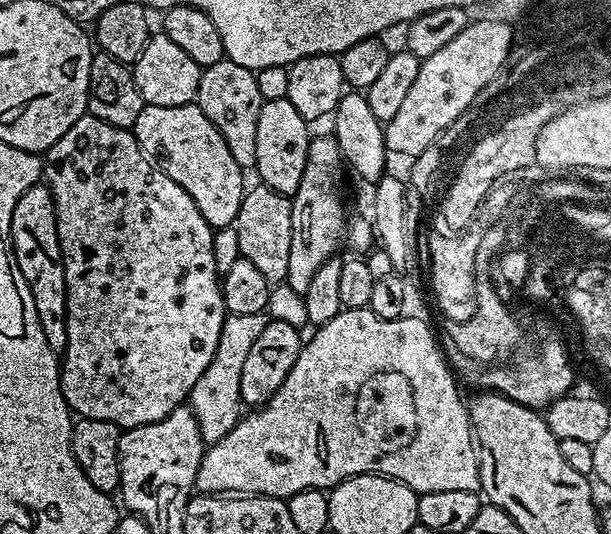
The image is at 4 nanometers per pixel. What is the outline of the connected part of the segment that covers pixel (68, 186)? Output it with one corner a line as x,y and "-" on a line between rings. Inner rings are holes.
86,112
82,118
75,120
63,136
43,154
43,182
49,187
55,200
55,216
61,255
65,265
67,280
67,344
60,359
61,391
67,400
70,411
74,415
95,420
107,420
111,424
128,428
151,424
155,420
163,420
175,407
188,399
195,388
199,376
207,372
207,364
211,364
211,356
215,356
215,348
219,348
219,332
223,332
225,323
225,301
221,295
221,283
215,268
215,252
213,251
214,227
203,220
203,212
195,208
195,200
161,171
149,155
142,150
132,129
107,124

